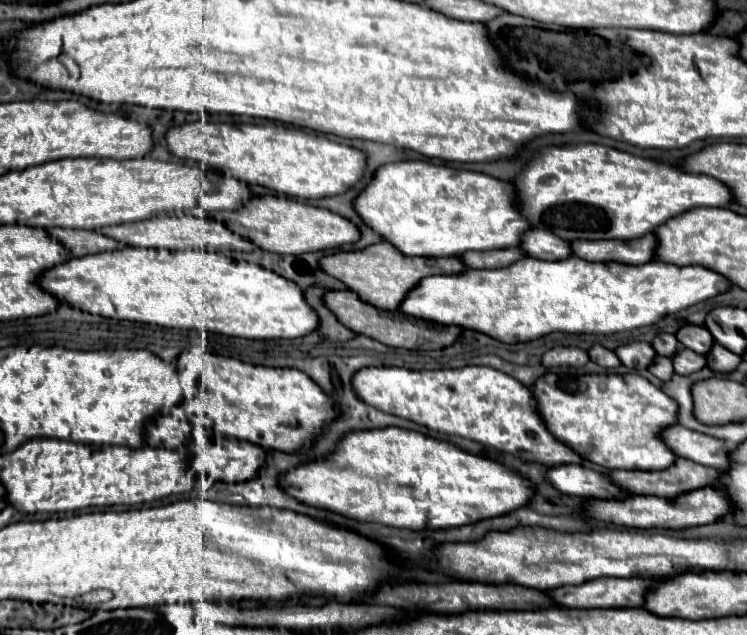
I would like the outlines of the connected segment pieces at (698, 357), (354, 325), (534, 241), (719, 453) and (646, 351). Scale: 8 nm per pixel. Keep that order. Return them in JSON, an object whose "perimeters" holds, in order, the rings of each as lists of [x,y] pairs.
{"perimeters":[[[[683,348],[681,352],[677,352],[673,356],[673,366],[675,366],[675,372],[681,374],[681,376],[689,376],[701,368],[707,366],[707,358],[703,354],[697,354],[689,348]]],[[[333,290],[325,294],[325,304],[329,310],[337,314],[337,318],[351,328],[357,334],[375,338],[387,346],[397,346],[397,348],[415,348],[415,350],[441,350],[451,346],[459,334],[463,332],[459,326],[425,326],[423,322],[417,320],[391,320],[391,314],[385,314],[383,310],[371,306],[369,302],[363,302],[355,292],[351,290]]],[[[529,230],[521,242],[521,248],[531,254],[533,258],[539,258],[539,260],[565,260],[569,256],[573,256],[573,250],[569,250],[571,242],[565,242],[563,238],[557,238],[551,230]]],[[[667,426],[661,430],[661,440],[677,458],[689,458],[697,464],[713,466],[717,470],[725,470],[729,466],[729,448],[723,440],[693,432],[683,426]]],[[[629,342],[623,344],[615,350],[615,354],[619,356],[621,364],[625,364],[631,370],[643,372],[653,364],[653,356],[657,356],[657,352],[653,350],[651,344],[647,342]]]]}

